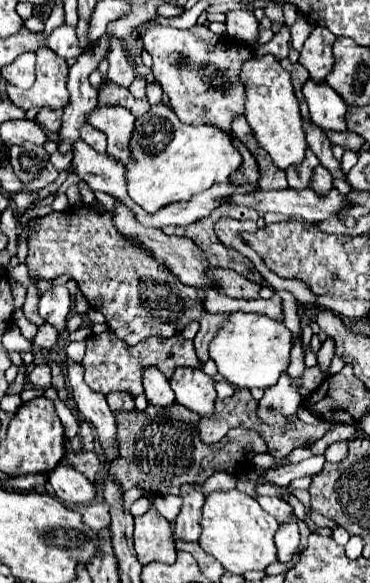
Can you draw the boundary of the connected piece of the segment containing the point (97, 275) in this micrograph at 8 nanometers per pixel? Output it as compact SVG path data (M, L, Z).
M73 210L71 214L51 212L41 218L31 220L33 234L29 238L27 268L31 284L27 286L27 298L23 304L23 314L29 322L41 326L43 318L37 312L39 290L35 280L53 280L61 274L69 274L91 308L105 316L109 330L121 338L125 344L135 346L149 334L173 336L183 330L191 320L201 322L201 362L209 360L207 346L213 330L227 318L227 314L205 314L203 304L197 300L197 288L185 286L179 278L173 278L165 266L155 258L149 258L145 250L129 240L123 240L111 220L111 214L99 216L95 210Z

